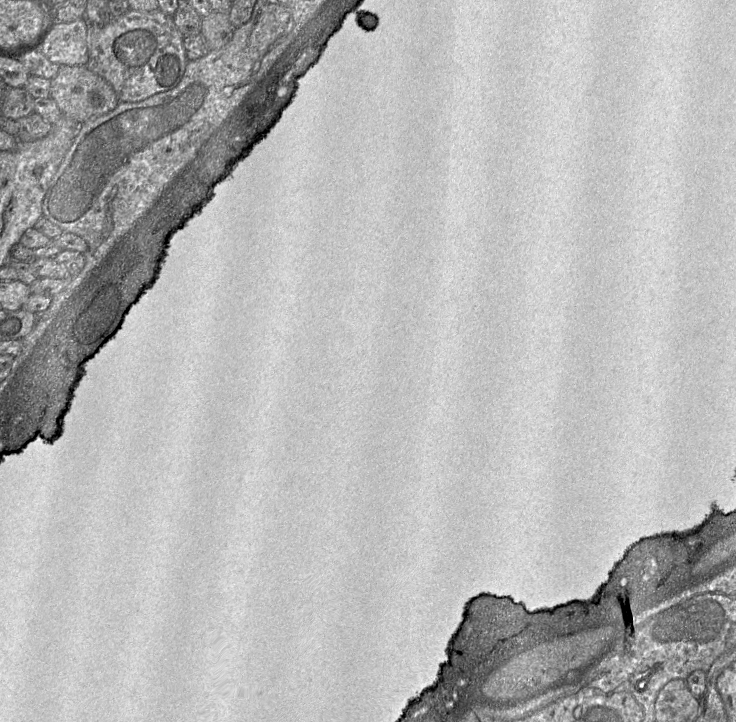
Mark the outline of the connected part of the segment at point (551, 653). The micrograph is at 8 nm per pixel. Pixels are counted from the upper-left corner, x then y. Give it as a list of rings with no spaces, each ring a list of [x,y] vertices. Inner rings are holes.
[[[603,626],[540,644],[514,657],[492,675],[483,686],[491,704],[509,705],[536,696],[556,685],[574,681],[602,657],[617,637],[617,629]]]

